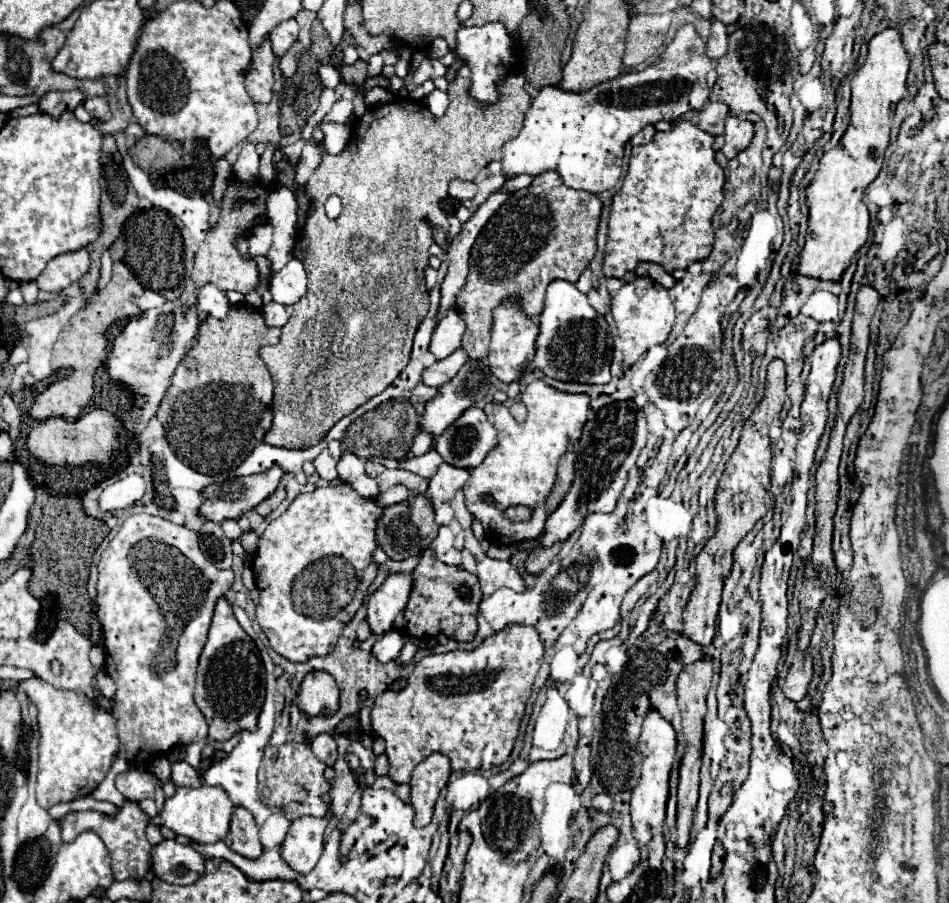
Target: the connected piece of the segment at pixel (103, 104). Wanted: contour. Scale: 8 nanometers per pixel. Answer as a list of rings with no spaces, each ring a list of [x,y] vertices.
[[[104,96],[86,98],[86,100],[84,100],[84,108],[86,108],[94,118],[100,118],[100,120],[110,120],[110,116],[112,116],[110,106],[108,106],[108,102],[106,102]]]

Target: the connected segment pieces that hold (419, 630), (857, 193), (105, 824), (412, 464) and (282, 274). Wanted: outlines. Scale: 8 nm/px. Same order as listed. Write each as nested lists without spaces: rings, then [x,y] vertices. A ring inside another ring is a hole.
[[[430,550],[424,552],[424,556],[420,558],[420,564],[416,566],[416,570],[412,572],[412,594],[410,594],[410,602],[406,606],[406,628],[412,636],[436,636],[436,634],[446,634],[454,640],[472,640],[478,624],[476,624],[476,614],[478,614],[478,604],[482,600],[482,592],[478,586],[476,576],[472,576],[470,572],[462,570],[462,568],[454,568],[454,566],[446,566],[438,560],[434,560],[430,556]],[[460,586],[466,586],[470,592],[468,596],[462,596],[458,590]]]
[[[886,28],[868,42],[866,62],[852,78],[852,104],[850,124],[836,148],[824,152],[820,158],[814,182],[808,186],[808,234],[800,254],[798,272],[818,280],[838,282],[844,270],[850,266],[854,254],[866,244],[870,214],[862,202],[864,190],[878,176],[884,150],[890,140],[890,114],[894,106],[908,94],[906,88],[908,56],[904,52],[898,30]]]
[[[126,800],[116,814],[102,814],[98,810],[86,812],[70,812],[62,818],[62,840],[74,842],[84,830],[96,832],[108,848],[112,858],[112,872],[114,880],[144,880],[146,872],[152,868],[152,844],[146,838],[146,826],[150,824],[150,816],[140,810],[140,806],[132,800]]]
[[[430,450],[422,456],[416,456],[416,458],[408,458],[408,460],[382,460],[388,468],[402,468],[402,470],[408,470],[408,472],[414,472],[422,478],[432,478],[432,474],[436,474],[438,466],[444,462],[440,458],[440,454],[436,450]]]
[[[292,258],[274,278],[270,286],[272,300],[278,304],[296,304],[306,294],[308,274],[298,258]]]

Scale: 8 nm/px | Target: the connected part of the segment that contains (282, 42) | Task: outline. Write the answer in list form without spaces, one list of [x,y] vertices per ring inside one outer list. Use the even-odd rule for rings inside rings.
[[[286,20],[286,22],[278,24],[272,30],[272,34],[270,34],[270,44],[272,44],[274,56],[282,58],[292,48],[296,38],[298,38],[298,24],[296,24],[296,20]]]

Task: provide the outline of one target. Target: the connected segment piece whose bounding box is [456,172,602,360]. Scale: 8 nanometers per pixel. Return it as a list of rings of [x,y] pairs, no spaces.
[[[556,172],[534,178],[530,188],[516,190],[506,204],[488,220],[480,232],[472,254],[470,274],[456,298],[458,314],[466,322],[462,348],[470,358],[486,358],[490,348],[492,308],[500,300],[518,296],[528,316],[538,316],[544,308],[546,286],[562,278],[576,282],[596,254],[596,228],[602,202],[596,194],[568,188]]]

